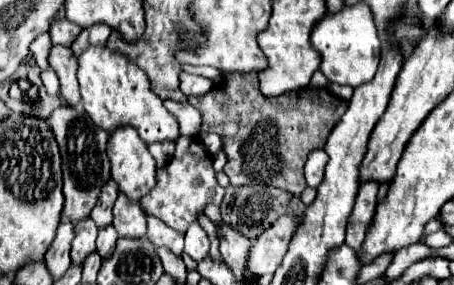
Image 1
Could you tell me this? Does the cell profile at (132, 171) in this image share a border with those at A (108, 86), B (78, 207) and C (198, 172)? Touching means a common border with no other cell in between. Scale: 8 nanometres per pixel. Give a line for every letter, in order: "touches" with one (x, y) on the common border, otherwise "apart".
A: touches (134, 129)
B: touches (107, 155)
C: touches (152, 186)

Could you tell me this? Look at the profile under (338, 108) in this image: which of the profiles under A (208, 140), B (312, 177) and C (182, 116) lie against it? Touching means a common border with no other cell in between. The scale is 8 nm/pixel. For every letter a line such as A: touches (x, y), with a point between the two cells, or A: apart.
A: touches (222, 139)
B: touches (305, 163)
C: touches (200, 114)

